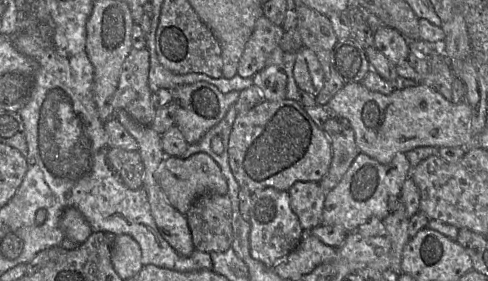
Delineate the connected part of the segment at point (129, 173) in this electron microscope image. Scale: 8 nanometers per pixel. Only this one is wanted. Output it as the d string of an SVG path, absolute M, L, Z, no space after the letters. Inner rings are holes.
M110 147L107 162L122 182L132 190L143 187L144 164L138 151Z

